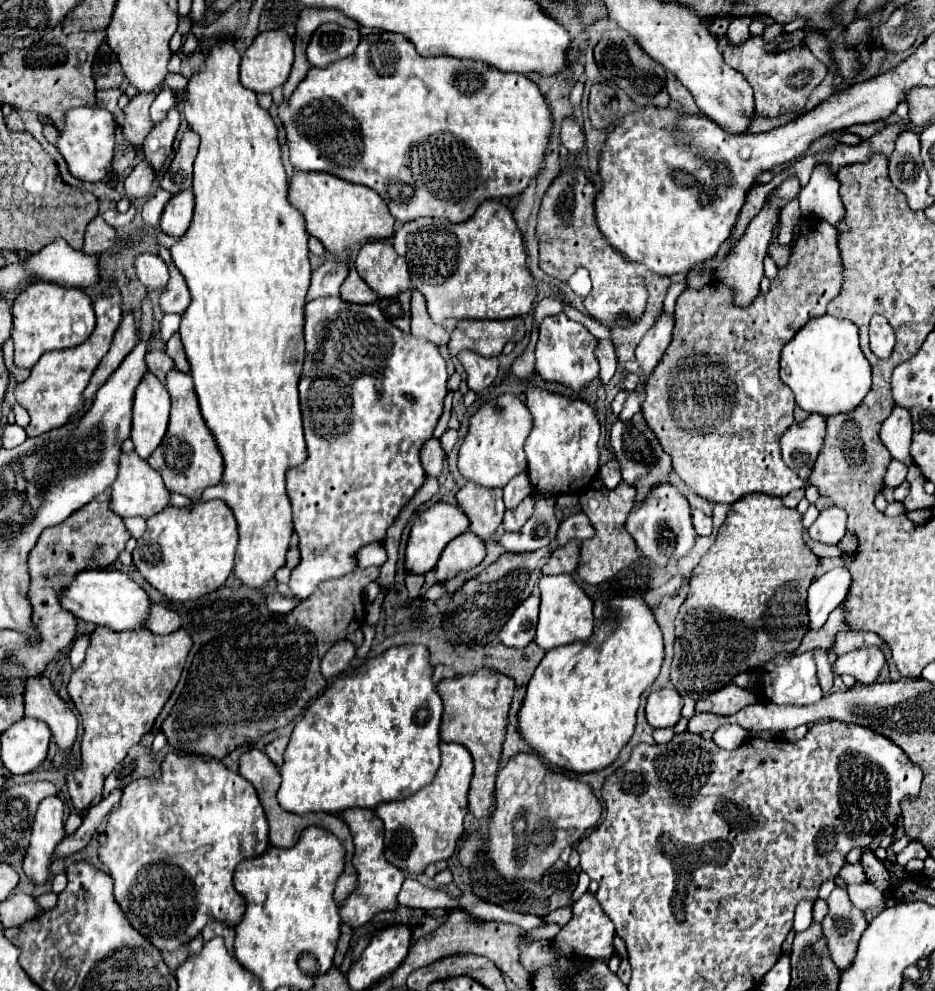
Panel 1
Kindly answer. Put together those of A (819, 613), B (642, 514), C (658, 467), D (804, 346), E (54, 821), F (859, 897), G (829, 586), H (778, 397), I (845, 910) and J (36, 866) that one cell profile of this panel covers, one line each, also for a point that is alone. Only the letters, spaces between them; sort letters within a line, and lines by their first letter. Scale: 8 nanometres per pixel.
A G
B
C
D
E J
F
H
I

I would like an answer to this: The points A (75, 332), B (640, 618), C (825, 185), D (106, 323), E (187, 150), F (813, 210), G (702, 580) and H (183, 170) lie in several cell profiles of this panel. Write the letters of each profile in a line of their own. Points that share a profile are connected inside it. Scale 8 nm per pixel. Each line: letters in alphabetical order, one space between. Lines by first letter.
A
B
C F
D
E H
G

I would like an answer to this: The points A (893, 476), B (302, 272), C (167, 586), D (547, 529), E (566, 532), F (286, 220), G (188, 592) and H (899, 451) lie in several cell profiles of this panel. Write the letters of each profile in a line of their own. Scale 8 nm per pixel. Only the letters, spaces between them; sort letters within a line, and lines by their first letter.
A
B F
C G
D
E
H

